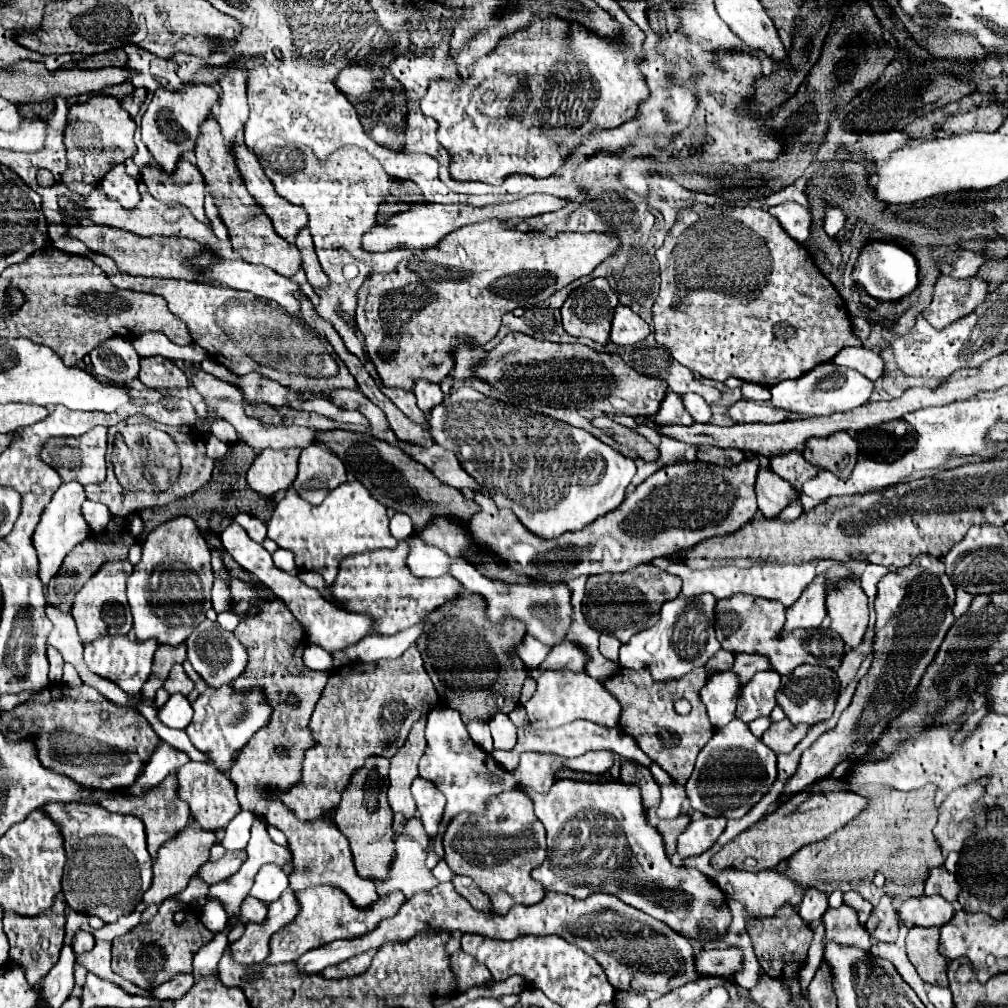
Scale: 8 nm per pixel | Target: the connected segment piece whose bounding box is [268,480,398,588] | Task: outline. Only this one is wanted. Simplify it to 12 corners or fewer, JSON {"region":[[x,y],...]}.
{"region":[[344,482],[320,506],[292,488],[268,538],[330,584],[344,556],[396,548],[386,508]]}

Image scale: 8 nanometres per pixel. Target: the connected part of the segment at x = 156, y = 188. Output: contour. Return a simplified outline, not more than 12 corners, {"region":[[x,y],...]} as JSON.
{"region":[[180,158],[174,174],[146,168],[142,182],[156,200],[182,204],[198,222],[206,180]]}

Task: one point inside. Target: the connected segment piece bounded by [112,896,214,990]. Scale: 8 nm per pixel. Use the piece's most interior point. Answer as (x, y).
(152, 953)

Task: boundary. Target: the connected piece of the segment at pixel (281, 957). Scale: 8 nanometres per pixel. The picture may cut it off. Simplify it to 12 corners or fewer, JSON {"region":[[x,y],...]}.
{"region":[[334,886],[296,892],[300,914],[272,934],[268,962],[360,938],[406,902],[396,890],[360,910]]}

